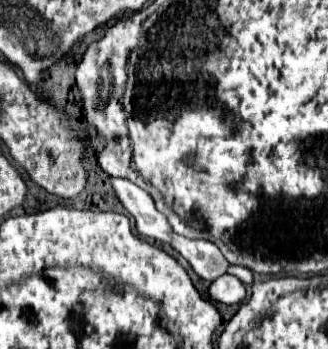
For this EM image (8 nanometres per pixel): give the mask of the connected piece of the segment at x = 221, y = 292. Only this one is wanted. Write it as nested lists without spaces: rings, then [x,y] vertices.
[[[223,274],[209,286],[209,296],[223,304],[241,304],[245,300],[245,286],[239,278],[231,274]]]

